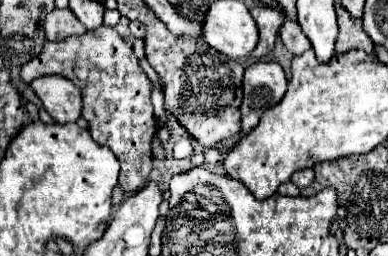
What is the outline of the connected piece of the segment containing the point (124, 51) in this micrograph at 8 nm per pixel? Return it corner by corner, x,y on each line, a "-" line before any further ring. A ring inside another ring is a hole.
100,26
82,36
70,36
62,42
46,42
42,52
22,66
20,78
30,84
38,76
58,74
72,80
84,98
82,116
90,124
90,134
98,144
112,148
120,162
120,186
124,192
144,188
152,170
152,138
156,118
150,102
150,80
142,72
132,46
126,44
110,26

